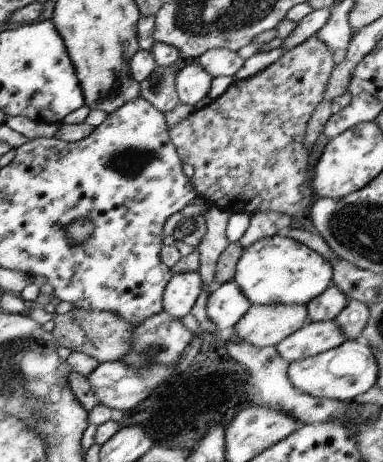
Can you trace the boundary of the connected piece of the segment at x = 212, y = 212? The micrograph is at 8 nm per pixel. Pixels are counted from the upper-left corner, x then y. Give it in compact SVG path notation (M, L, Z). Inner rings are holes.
M207 206L205 213L206 232L197 245L198 268L197 273L201 277L202 288L211 293L219 284L214 280L214 267L218 255L230 243L225 235L226 225L230 216L228 211L223 211L215 206Z

